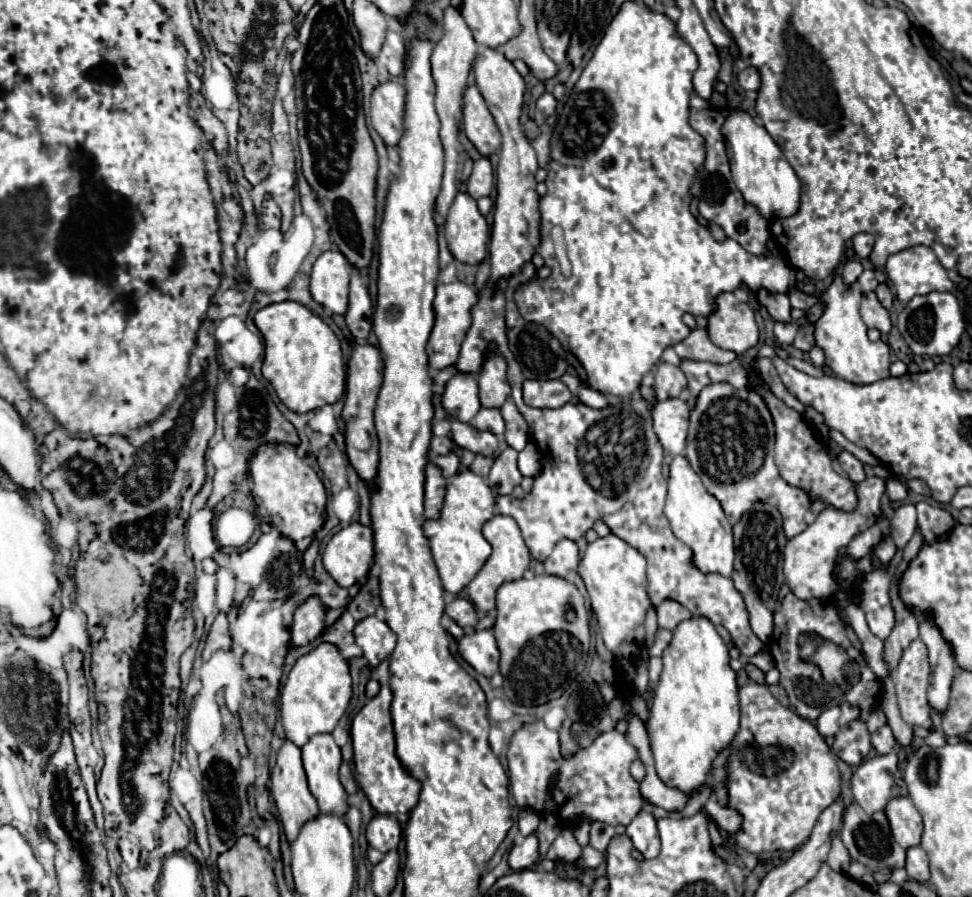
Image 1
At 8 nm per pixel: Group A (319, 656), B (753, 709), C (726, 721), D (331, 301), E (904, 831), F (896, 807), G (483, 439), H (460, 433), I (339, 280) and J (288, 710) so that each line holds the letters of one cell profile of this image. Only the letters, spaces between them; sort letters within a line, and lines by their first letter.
A J
B
C
D I
E F
G H

